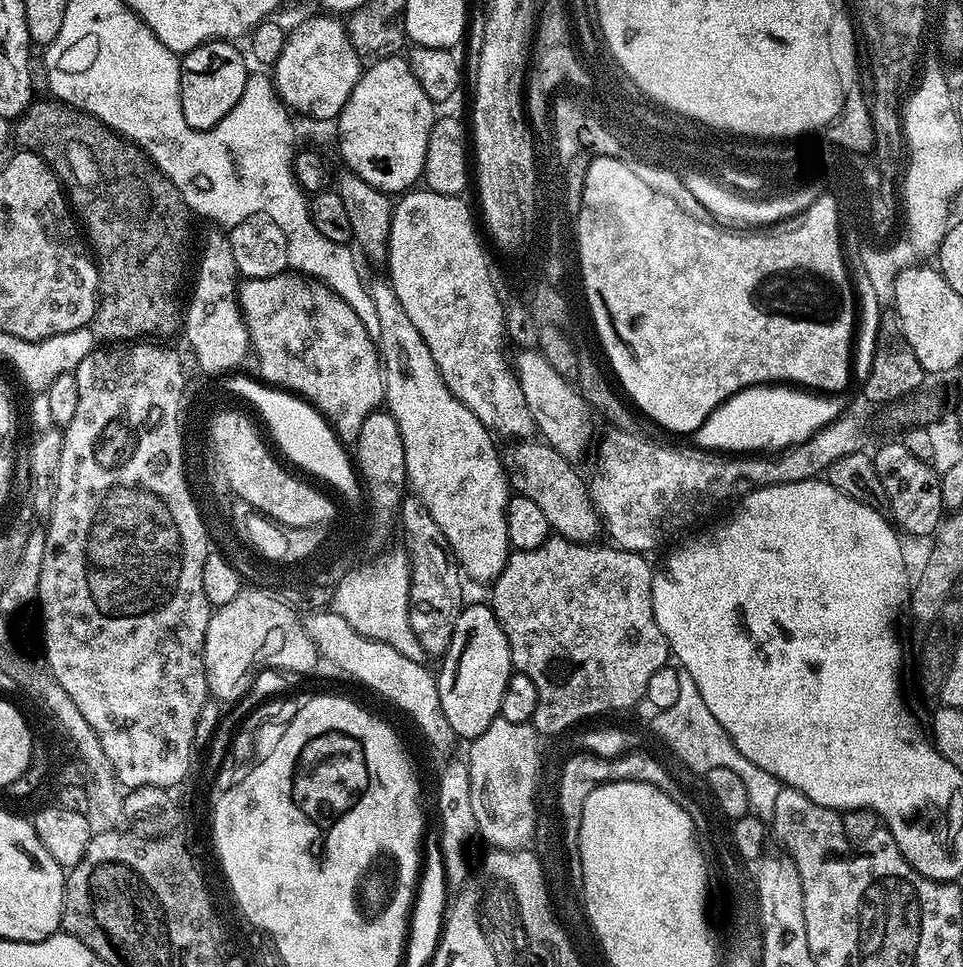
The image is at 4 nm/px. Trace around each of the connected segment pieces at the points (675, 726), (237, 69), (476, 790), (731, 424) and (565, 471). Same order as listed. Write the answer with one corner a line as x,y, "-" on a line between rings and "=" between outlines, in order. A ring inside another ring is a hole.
678,671
678,698
674,701
674,706
659,709
655,715
657,732
677,750
677,758
690,771
707,774
710,770
719,768
734,770
734,774
738,774
738,778
742,778
746,786
746,795
750,797
751,815
765,822
771,821
774,805
782,787
780,780
774,778
774,774
766,774
762,766
754,766
754,762
750,762
750,758
746,758
746,754
742,754
742,750
734,746
730,734
722,730
722,722
718,722
714,714
710,714
706,701
702,694
698,694
698,686
694,686
694,678
690,678
690,674
=
207,40
194,50
183,53
180,60
180,97
182,98
182,114
191,128
204,132
213,128
242,98
246,90
246,78
250,71
244,65
245,53
236,49
235,43
226,40
=
497,716
482,734
467,745
470,774
470,806
474,806
474,822
479,839
493,849
515,852
529,847
538,827
538,809
532,797
532,776
542,761
540,746
534,742
537,732
529,722
506,722
=
796,386
745,388
708,415
706,422
702,422
700,429
694,433
694,440
701,449
715,450
720,454
772,454
777,450
803,444
806,438
810,438
818,430
825,428
831,420
838,419
846,408
840,399
841,397
836,394
817,394
815,391
801,390
=
532,440
516,442
509,452
503,453
504,471
508,483
519,495
530,498
546,514
549,529
555,535
564,536
579,544
591,544
602,532
600,513
592,503
592,494
586,480
580,477
580,472
573,461
567,460
558,450
550,445

